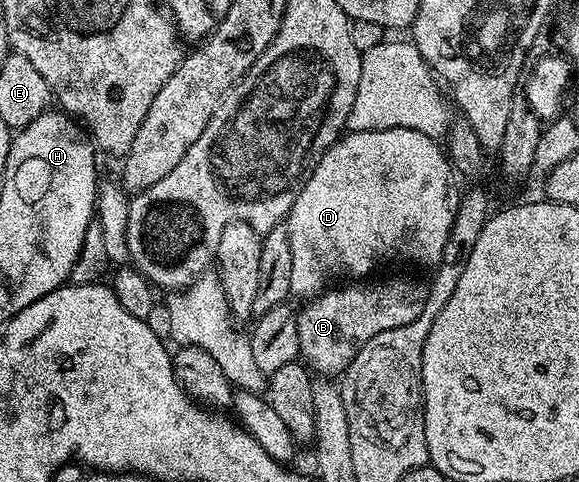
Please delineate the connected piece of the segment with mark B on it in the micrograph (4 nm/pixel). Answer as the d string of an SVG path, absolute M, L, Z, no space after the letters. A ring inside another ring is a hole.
M390 277L387 281L370 283L342 283L339 289L327 288L317 299L305 302L303 309L297 310L298 315L298 352L301 360L315 374L326 379L334 379L345 374L347 367L356 359L358 352L368 343L368 339L376 339L380 331L392 331L392 327L404 327L404 323L412 323L420 311L424 311L424 303L430 290L427 282L409 281L406 277Z

